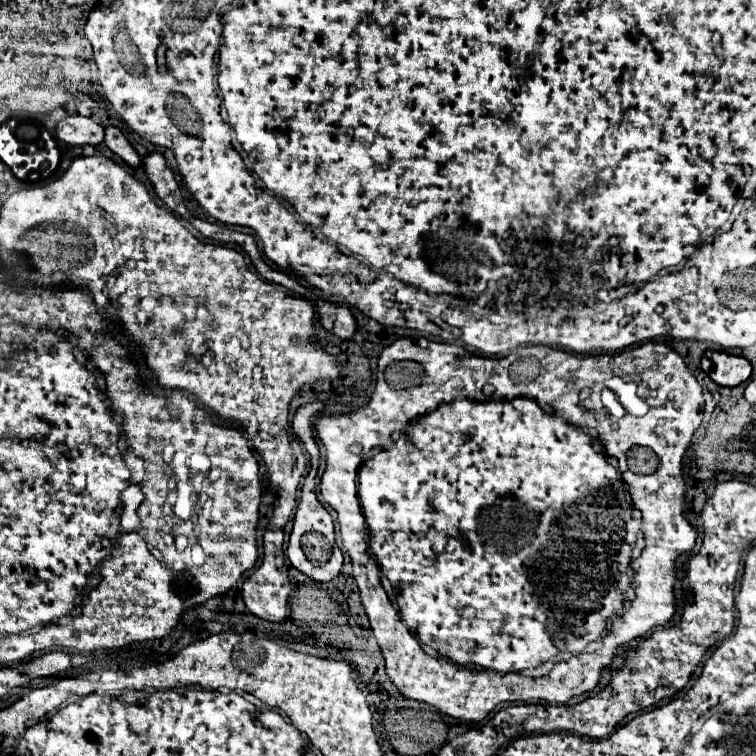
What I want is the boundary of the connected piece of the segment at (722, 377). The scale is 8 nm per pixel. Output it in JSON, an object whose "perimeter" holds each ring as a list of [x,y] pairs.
{"perimeter":[[[715,350],[703,354],[701,368],[719,386],[739,386],[751,376],[751,362],[747,358]]]}

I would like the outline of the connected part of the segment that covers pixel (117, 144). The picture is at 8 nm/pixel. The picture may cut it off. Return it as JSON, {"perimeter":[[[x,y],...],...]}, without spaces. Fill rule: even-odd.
{"perimeter":[[[107,126],[105,128],[105,144],[107,144],[107,148],[113,152],[113,154],[117,154],[121,160],[125,160],[129,166],[139,166],[141,164],[141,160],[139,160],[139,156],[137,156],[137,152],[133,150],[133,146],[129,144],[129,140],[123,136],[123,132],[119,130],[119,128],[115,128],[115,126]]]}

